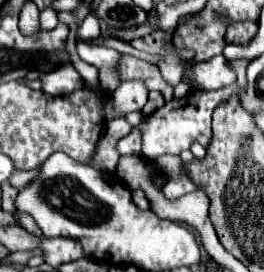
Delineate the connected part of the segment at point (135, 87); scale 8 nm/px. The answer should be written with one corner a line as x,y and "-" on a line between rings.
130,79
124,81
110,97
112,105
116,111
120,111
120,115
126,115
130,111
140,111
146,101
148,101
148,89
144,85
142,79

